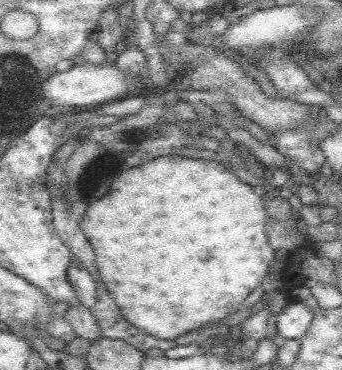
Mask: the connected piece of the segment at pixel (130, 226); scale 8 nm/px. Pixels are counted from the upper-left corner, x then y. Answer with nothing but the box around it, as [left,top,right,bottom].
[80,154,275,339]

